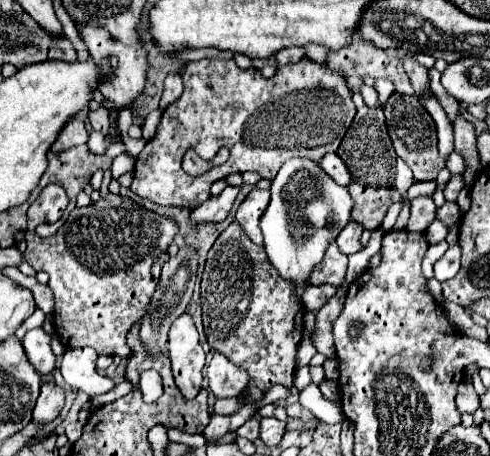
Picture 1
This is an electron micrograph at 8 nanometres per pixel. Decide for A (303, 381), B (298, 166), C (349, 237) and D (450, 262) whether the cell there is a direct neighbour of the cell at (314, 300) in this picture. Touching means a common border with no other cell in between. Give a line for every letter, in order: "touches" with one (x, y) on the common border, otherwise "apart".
A: apart
B: touches (301, 296)
C: apart
D: apart

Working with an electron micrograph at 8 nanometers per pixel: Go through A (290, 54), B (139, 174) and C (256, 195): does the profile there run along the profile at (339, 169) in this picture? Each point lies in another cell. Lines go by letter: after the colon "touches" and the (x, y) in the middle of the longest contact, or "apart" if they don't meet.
A: apart
B: touches (324, 155)
C: apart

